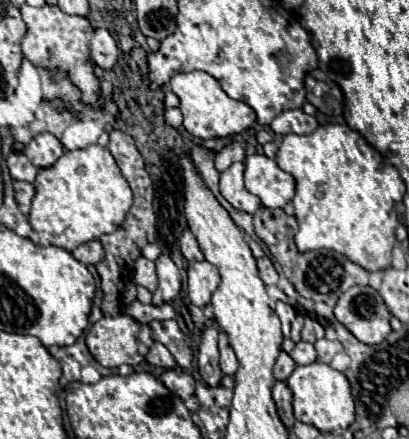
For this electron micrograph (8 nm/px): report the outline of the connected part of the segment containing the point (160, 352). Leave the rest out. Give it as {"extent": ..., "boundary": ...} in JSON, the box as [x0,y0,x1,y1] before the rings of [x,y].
{"extent":[147,342,177,368],"boundary":[[[155,342],[151,348],[149,348],[149,354],[147,354],[147,362],[153,364],[153,366],[161,366],[161,368],[175,368],[177,362],[175,358],[171,358],[171,352],[161,344],[161,342]]]}

